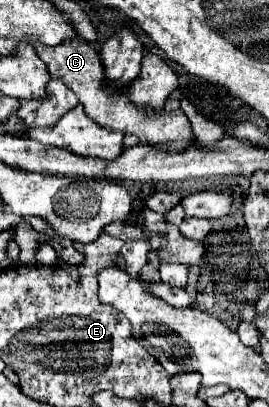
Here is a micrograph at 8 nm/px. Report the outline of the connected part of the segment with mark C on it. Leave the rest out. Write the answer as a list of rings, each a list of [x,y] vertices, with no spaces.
[[[77,36],[75,40],[67,40],[61,46],[55,48],[45,48],[41,50],[41,46],[37,46],[39,50],[39,58],[47,64],[51,78],[63,80],[63,84],[67,84],[67,88],[71,88],[79,102],[85,108],[85,114],[91,116],[99,126],[115,130],[115,132],[123,132],[123,134],[135,134],[139,138],[143,138],[143,132],[159,132],[159,134],[169,134],[169,140],[165,142],[155,142],[151,146],[155,148],[185,148],[189,144],[197,144],[193,138],[193,130],[191,124],[185,116],[183,110],[177,112],[161,112],[161,114],[143,114],[139,108],[135,108],[125,94],[113,98],[107,96],[103,90],[103,64],[101,58],[97,54],[97,50],[93,50],[81,36]]]

